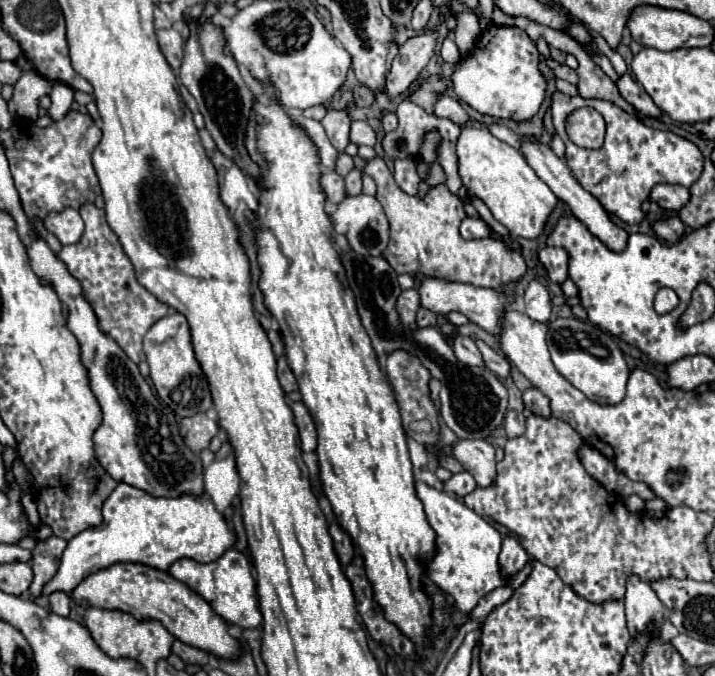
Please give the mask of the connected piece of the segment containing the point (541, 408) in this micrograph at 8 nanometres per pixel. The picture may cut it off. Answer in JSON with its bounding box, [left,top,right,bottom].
[522,389,550,417]

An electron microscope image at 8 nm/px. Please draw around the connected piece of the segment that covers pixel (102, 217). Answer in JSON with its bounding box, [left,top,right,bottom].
[58,205,170,363]

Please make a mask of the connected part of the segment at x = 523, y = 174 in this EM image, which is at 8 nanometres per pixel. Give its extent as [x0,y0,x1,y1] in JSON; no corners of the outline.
[456,125,558,239]

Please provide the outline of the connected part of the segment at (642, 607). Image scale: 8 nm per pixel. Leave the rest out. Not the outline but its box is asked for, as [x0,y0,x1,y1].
[624,575,664,637]

